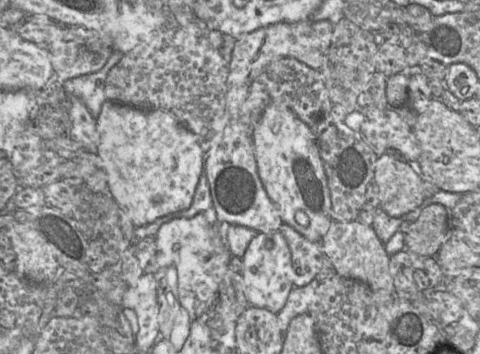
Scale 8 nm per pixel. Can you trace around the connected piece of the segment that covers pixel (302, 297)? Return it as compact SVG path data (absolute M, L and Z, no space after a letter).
M313 279L303 287L293 287L290 291L284 307L277 314L280 330L285 338L291 320L299 314L309 313L309 306L312 302L319 281Z

